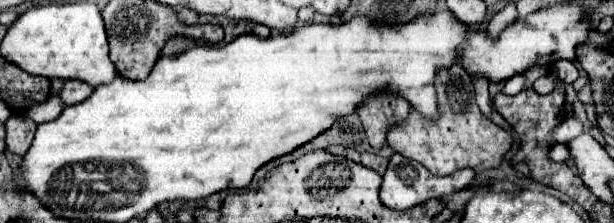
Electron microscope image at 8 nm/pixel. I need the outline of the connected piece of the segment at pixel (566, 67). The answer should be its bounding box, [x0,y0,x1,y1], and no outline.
[553,60,579,84]

